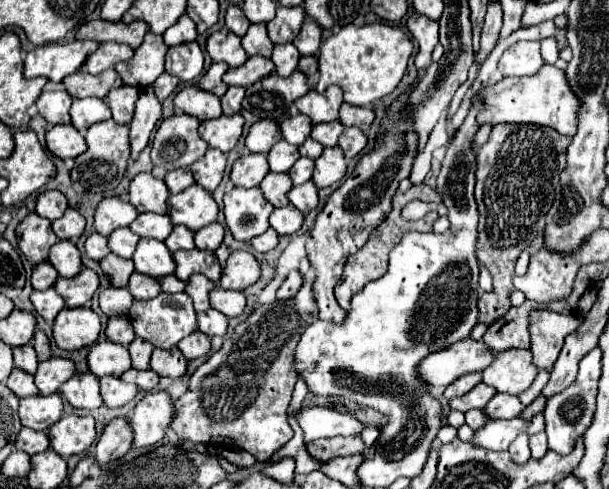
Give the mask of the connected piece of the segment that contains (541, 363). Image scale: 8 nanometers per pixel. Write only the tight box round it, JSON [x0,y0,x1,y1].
[529,310,581,370]

